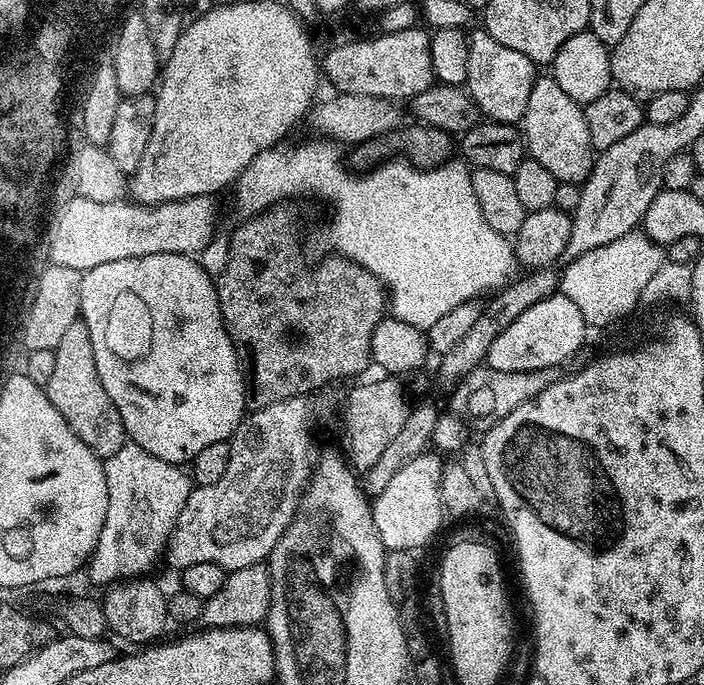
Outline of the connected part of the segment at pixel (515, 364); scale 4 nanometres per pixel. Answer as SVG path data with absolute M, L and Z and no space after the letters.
M553 294L530 306L530 310L526 310L525 313L518 314L518 318L514 318L514 322L510 322L510 326L506 326L506 330L502 330L498 338L494 338L494 346L490 346L486 364L494 370L515 373L555 368L563 365L563 360L570 359L583 346L584 332L586 333L586 325L582 318L582 310L578 310L578 306L574 306L574 302L570 302L570 298L563 294Z

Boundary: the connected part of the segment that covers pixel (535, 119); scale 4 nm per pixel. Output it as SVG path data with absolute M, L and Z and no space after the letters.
M537 75L530 90L530 102L526 102L522 135L527 155L542 162L542 166L554 174L557 182L583 185L592 173L594 149L590 142L590 130L586 127L584 109L574 102L574 98L570 98L570 94L566 94L566 90L551 75Z

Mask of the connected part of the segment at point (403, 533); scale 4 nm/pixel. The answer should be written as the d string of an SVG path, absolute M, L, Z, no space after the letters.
M428 450L415 456L394 478L390 478L386 490L375 497L372 504L372 517L380 541L388 550L420 550L436 536L440 528L440 519L445 519L444 503L440 497L440 483L445 465L440 464L441 457L435 451Z

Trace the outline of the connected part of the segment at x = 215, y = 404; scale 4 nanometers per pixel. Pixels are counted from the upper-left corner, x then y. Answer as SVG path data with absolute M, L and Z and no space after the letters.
M156 253L94 266L93 269L85 271L82 278L80 314L84 325L90 330L90 342L94 346L94 362L98 366L98 378L102 378L102 386L106 390L106 394L110 394L110 402L114 402L114 406L118 406L118 414L122 414L124 430L131 443L142 446L142 450L154 454L154 458L162 458L162 462L184 466L191 462L205 446L223 440L231 441L237 426L246 415L244 370L240 366L236 348L224 325L216 293L216 281L201 266L199 259L183 256L182 253Z

